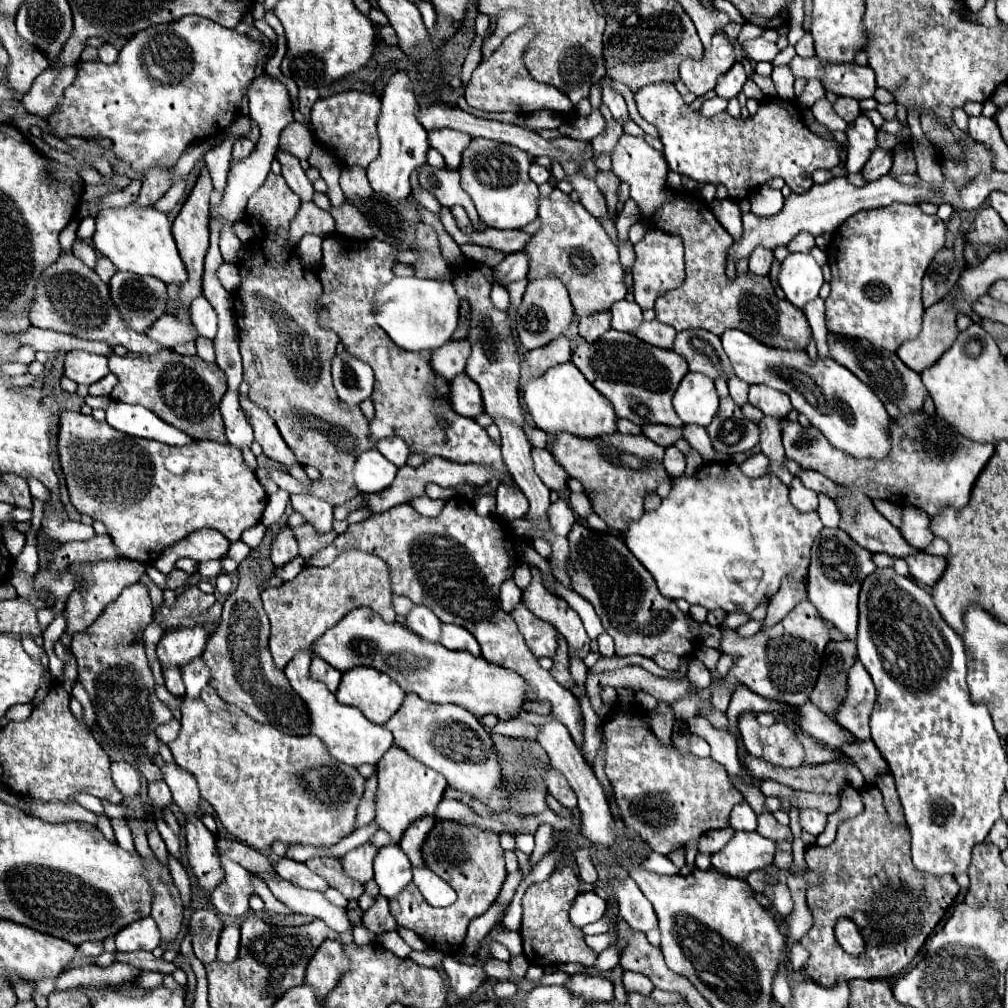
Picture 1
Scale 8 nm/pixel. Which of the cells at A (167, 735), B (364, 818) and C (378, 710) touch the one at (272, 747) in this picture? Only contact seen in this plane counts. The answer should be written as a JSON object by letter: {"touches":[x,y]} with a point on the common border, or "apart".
{"A":{"touches":[177,733]},"B":{"touches":[358,803]},"C":"apart"}

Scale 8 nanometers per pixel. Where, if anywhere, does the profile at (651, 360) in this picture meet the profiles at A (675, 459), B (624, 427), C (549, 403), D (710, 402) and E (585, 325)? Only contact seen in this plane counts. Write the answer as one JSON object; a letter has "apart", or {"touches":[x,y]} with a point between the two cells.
{"A":"apart","B":{"touches":[631,421]},"C":{"touches":[595,388]},"D":{"touches":[672,399]},"E":{"touches":[597,339]}}

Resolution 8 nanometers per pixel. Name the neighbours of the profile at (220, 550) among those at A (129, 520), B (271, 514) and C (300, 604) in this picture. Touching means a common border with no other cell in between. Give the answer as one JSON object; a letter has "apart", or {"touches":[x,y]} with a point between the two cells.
{"A":{"touches":[189,534]},"B":"apart","C":"apart"}

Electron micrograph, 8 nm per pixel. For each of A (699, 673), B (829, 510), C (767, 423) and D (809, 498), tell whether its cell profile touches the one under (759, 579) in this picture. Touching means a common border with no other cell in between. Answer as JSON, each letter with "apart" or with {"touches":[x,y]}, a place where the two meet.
{"A":"apart","B":{"touches":[820,518]},"C":{"touches":[779,479]},"D":{"touches":[795,506]}}

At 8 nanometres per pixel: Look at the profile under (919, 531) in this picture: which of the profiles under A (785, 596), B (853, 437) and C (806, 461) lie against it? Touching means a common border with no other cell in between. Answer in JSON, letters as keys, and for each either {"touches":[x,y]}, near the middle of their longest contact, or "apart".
{"A":"apart","B":"apart","C":{"touches":[918,508]}}

